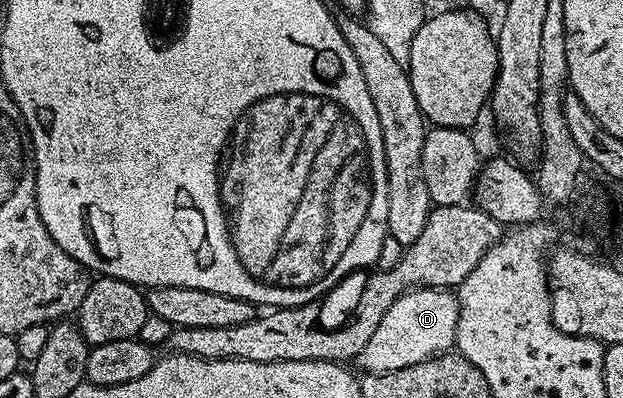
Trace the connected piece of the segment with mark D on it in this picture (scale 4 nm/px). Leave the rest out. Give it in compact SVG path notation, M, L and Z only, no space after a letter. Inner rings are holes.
M415 287L412 291L405 291L396 302L388 309L388 313L384 313L384 321L380 321L380 325L376 325L376 333L372 333L372 341L368 341L368 345L364 345L364 349L357 358L359 364L362 363L363 372L371 375L387 375L390 371L399 371L400 369L408 369L417 363L423 363L426 359L433 359L436 355L449 352L455 346L454 338L456 337L456 327L458 325L458 297L453 290L439 289L436 287Z

